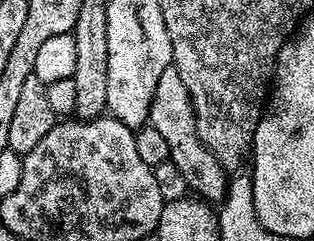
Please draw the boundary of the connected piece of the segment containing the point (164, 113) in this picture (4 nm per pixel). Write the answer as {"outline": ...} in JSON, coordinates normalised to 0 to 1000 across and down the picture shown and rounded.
{"outline":[[[535,274],[529,299],[503,332],[503,365],[490,365],[490,415],[478,432],[471,506],[497,531],[538,614],[535,672],[561,685],[567,718],[586,734],[586,755],[602,772],[615,809],[634,813],[666,846],[710,842],[726,809],[729,726],[710,680],[643,598],[643,581],[624,556],[624,485],[605,415],[605,382],[592,382],[592,344],[561,274]]]}

